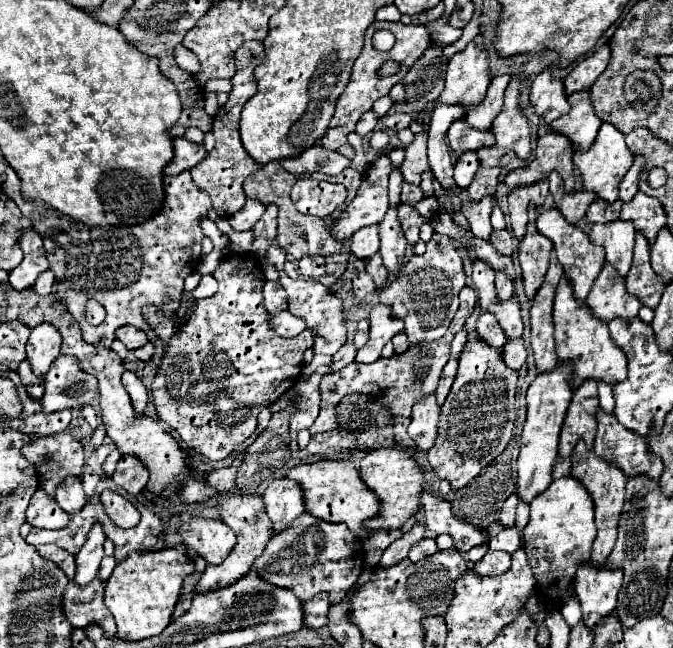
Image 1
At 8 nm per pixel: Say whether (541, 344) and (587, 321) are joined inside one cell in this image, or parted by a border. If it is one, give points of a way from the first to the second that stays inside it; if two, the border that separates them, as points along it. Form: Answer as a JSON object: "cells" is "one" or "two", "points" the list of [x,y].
{"cells":"two","points":[[559,361],[554,335],[553,302],[558,283],[563,274]]}

